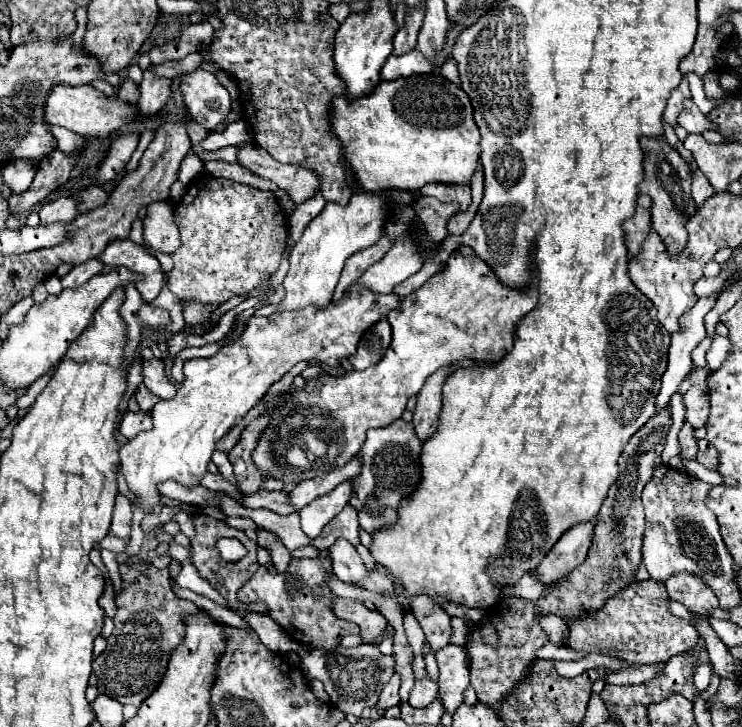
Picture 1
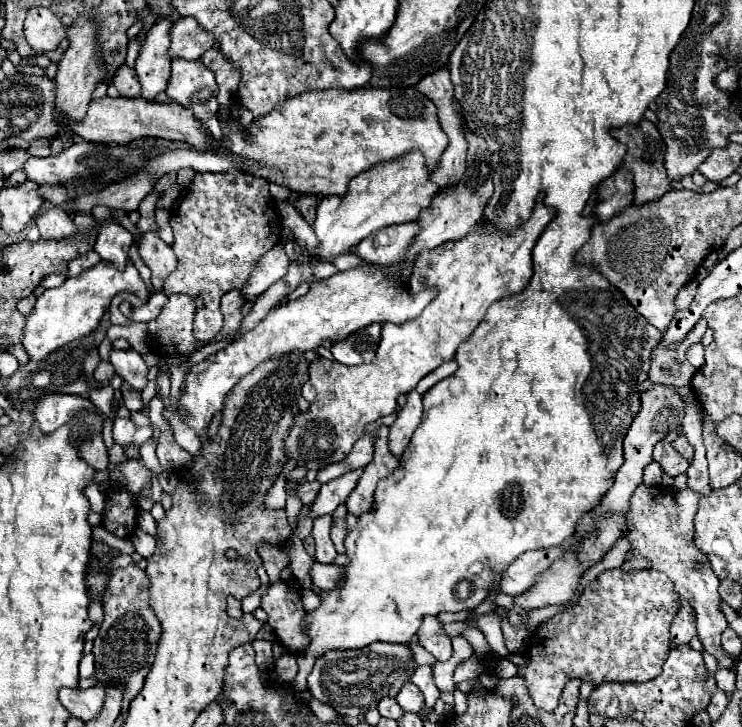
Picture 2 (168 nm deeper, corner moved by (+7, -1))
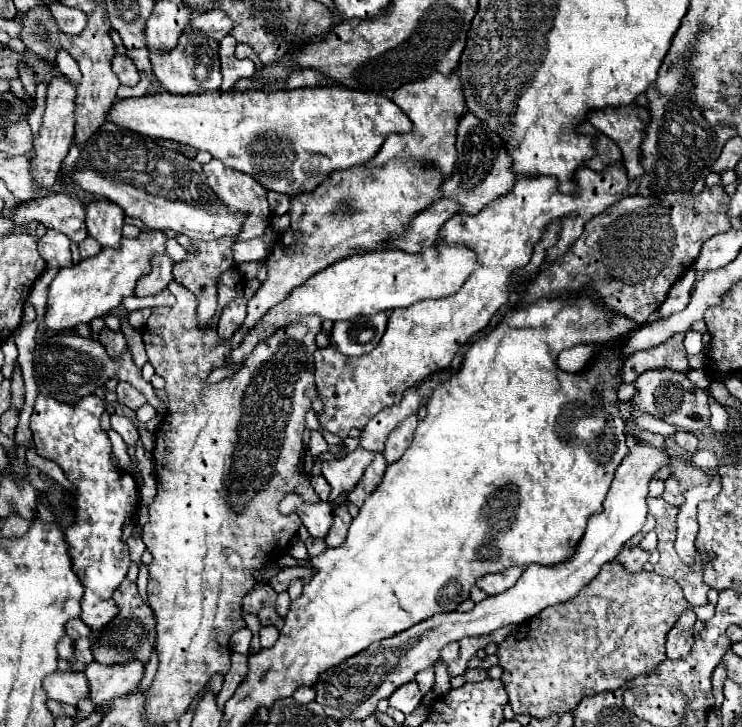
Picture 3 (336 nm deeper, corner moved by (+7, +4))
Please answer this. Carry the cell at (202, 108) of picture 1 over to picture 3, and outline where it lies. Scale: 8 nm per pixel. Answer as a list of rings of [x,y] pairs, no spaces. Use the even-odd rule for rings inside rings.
[[[187,25],[177,41],[177,45],[171,51],[151,51],[151,67],[155,77],[159,79],[159,83],[171,91],[171,93],[207,93],[207,91],[217,91],[221,87],[221,67],[219,67],[219,55],[213,47],[209,45],[201,45],[195,47],[191,43],[191,39],[195,37],[203,37],[207,39],[203,33],[199,33],[199,29],[193,29],[191,25]]]

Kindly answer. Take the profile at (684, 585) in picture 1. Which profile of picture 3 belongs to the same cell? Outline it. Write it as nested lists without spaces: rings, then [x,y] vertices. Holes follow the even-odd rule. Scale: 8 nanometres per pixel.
[[[687,609],[679,621],[673,625],[673,629],[667,635],[667,659],[683,659],[693,647],[693,625],[697,617],[691,609]]]

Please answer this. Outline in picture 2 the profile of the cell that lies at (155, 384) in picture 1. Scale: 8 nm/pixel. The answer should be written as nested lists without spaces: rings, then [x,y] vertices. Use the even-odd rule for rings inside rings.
[[[131,348],[127,352],[123,350],[111,350],[111,364],[115,372],[125,378],[127,384],[131,384],[135,390],[145,390],[149,378],[147,378],[147,364],[145,360]]]

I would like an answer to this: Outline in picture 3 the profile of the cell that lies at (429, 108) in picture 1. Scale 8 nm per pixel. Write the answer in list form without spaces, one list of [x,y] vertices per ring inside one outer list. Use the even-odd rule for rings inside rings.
[[[341,85],[327,87],[303,87],[283,91],[211,91],[203,95],[175,95],[159,91],[155,95],[143,95],[133,99],[121,99],[109,111],[109,121],[141,133],[145,137],[171,139],[195,147],[197,151],[209,151],[215,159],[221,159],[227,167],[243,171],[255,177],[267,191],[297,195],[307,193],[319,185],[331,171],[349,169],[353,165],[365,165],[381,149],[389,133],[409,133],[413,123],[409,117],[387,97],[377,93],[365,93],[347,89]]]

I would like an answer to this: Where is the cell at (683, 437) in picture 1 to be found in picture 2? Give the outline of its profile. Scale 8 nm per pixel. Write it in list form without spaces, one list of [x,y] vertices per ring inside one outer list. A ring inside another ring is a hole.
[[[661,440],[661,442],[655,444],[653,458],[671,476],[677,476],[679,472],[685,472],[687,470],[687,460],[683,460],[683,456],[669,442],[665,442],[665,440]]]

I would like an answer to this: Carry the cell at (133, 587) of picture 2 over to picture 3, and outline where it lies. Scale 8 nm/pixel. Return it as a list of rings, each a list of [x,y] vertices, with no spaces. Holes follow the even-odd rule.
[[[127,579],[113,593],[113,601],[119,607],[119,615],[105,627],[105,631],[95,641],[95,645],[93,645],[95,661],[99,661],[103,665],[113,665],[113,663],[127,663],[127,661],[133,661],[133,659],[143,659],[147,663],[151,649],[153,649],[153,643],[155,643],[153,611],[139,597],[137,585],[127,581]]]

